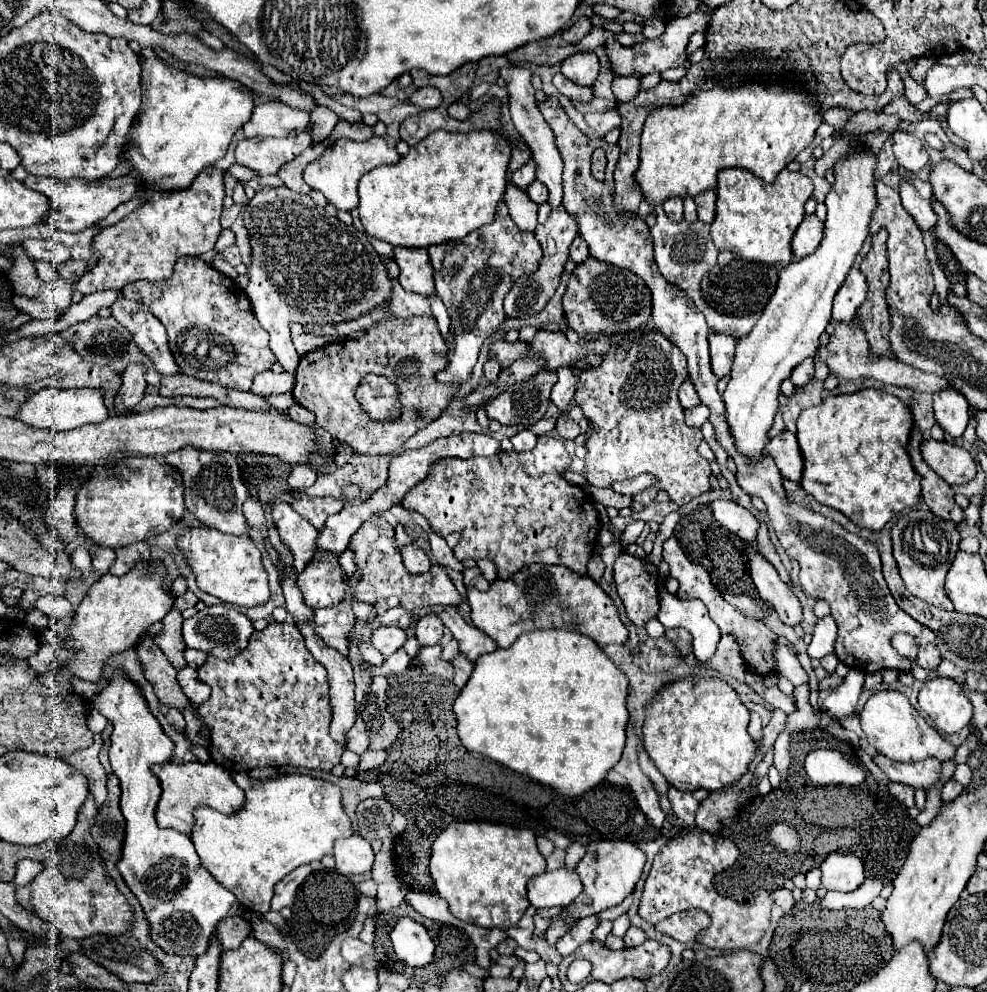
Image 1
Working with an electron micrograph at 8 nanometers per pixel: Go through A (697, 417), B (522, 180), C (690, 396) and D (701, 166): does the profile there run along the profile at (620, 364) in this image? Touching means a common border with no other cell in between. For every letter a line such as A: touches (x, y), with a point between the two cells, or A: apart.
A: touches (686, 422)
B: apart
C: touches (677, 393)
D: apart

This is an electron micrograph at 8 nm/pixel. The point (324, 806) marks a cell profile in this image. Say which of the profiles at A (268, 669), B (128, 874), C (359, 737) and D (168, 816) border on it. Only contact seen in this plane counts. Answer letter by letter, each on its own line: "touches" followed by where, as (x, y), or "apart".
A: touches (238, 771)
B: touches (214, 877)
C: apart
D: touches (219, 811)

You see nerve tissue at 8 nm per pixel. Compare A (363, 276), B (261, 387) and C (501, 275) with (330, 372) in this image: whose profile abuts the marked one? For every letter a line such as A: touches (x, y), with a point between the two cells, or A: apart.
A: touches (297, 365)
B: touches (295, 382)
C: touches (444, 368)

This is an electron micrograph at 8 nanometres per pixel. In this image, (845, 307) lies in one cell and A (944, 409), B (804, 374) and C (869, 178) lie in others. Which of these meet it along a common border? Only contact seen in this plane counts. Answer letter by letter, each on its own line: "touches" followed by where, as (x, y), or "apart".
A: apart
B: apart
C: touches (836, 291)

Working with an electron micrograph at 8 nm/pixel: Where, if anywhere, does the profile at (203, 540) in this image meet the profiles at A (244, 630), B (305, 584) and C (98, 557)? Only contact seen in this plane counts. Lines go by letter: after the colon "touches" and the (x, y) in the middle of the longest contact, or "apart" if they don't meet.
A: touches (231, 605)
B: apart
C: apart

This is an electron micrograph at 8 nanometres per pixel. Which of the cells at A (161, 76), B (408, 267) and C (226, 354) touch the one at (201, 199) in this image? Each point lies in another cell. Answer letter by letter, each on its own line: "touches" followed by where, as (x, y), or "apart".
A: touches (185, 187)
B: apart
C: touches (161, 279)

